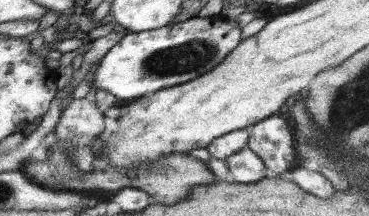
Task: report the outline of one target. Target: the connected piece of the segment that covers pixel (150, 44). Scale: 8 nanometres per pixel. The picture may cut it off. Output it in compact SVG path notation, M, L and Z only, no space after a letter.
M193 17L175 25L162 27L158 30L139 33L128 32L123 39L110 48L102 57L98 69L91 75L92 82L97 88L103 89L123 100L135 100L150 96L157 91L188 83L220 66L234 47L242 43L242 29L238 22L221 17Z

